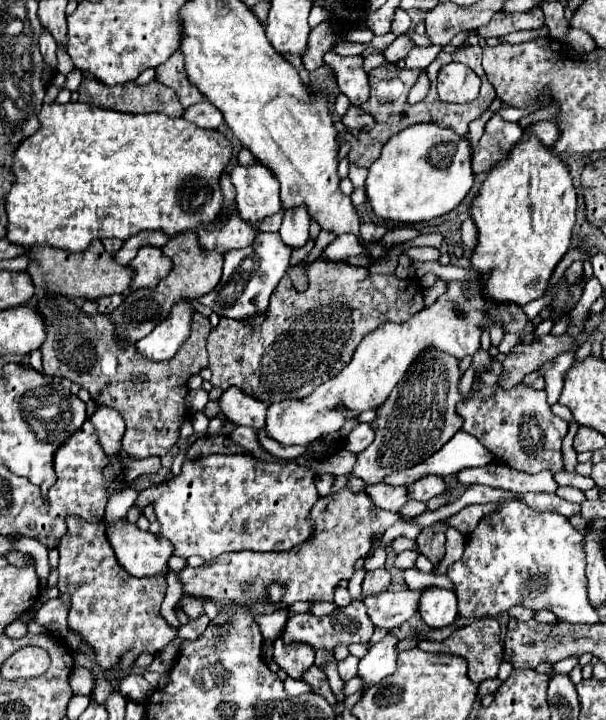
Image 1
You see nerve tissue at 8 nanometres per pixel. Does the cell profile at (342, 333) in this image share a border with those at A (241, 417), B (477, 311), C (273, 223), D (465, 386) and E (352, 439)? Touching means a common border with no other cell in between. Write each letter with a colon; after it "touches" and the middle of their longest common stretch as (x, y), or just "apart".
A: touches (247, 394)
B: touches (349, 360)
C: apart
D: apart
E: apart

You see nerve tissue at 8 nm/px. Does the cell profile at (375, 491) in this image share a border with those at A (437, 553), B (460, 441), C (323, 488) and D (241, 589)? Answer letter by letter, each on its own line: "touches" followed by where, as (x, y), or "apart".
A: apart
B: touches (393, 485)
C: apart
D: touches (375, 505)

